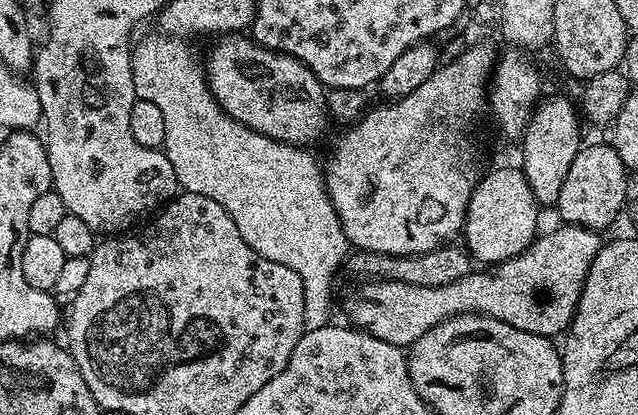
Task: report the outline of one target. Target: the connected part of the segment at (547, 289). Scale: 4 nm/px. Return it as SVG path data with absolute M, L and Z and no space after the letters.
M567 223L559 227L561 229L556 229L545 237L544 234L537 236L536 240L518 256L485 268L488 269L485 273L471 271L461 281L450 283L449 286L422 287L383 279L365 280L361 289L354 290L345 299L344 313L355 328L362 329L386 343L401 347L410 347L415 341L422 339L422 335L426 335L430 327L442 323L448 317L457 317L463 313L483 313L485 317L510 323L527 333L542 335L549 339L555 338L555 333L563 334L572 324L578 299L582 295L582 287L602 244L601 234L597 230Z

